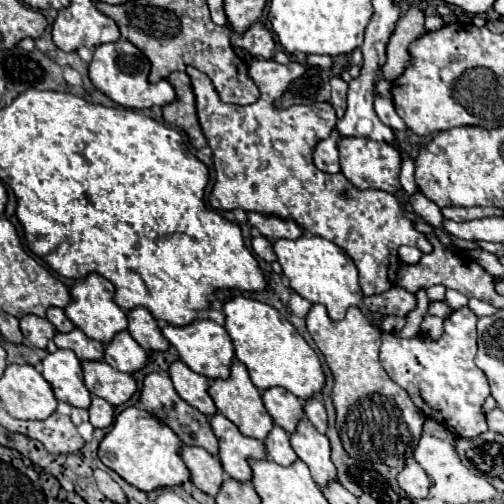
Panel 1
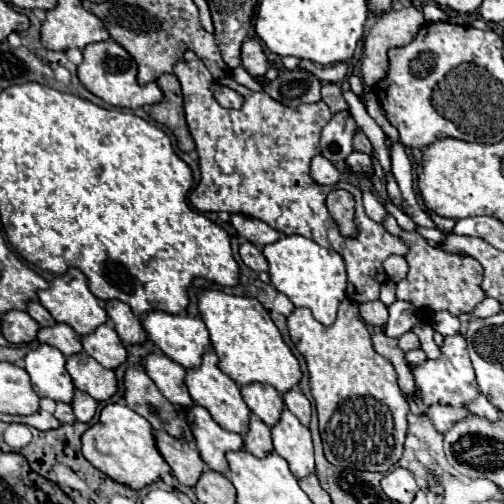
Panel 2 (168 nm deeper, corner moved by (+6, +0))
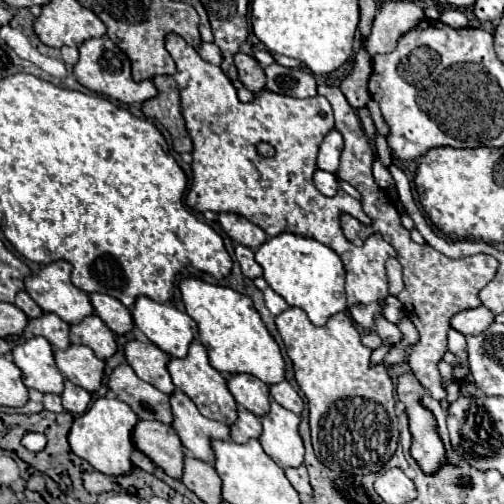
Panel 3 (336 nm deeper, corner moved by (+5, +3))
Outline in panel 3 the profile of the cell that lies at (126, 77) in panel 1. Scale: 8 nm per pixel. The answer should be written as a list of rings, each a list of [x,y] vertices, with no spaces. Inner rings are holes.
[[[109,37],[87,39],[79,47],[79,61],[73,67],[73,75],[89,91],[101,93],[101,95],[111,97],[119,103],[135,103],[135,101],[143,103],[143,101],[157,95],[157,89],[155,89],[151,79],[145,79],[145,81],[139,81],[139,83],[135,83],[131,79],[131,63],[129,63],[127,55]]]

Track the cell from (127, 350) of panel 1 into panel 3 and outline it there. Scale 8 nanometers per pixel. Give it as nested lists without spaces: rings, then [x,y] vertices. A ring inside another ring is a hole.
[[[95,313],[87,315],[81,323],[71,325],[69,337],[71,337],[71,343],[81,343],[91,347],[93,353],[103,361],[117,351],[115,335]]]

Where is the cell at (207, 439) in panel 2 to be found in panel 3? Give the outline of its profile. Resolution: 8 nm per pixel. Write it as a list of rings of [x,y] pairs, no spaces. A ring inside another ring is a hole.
[[[175,389],[169,397],[171,403],[171,413],[173,413],[173,423],[171,427],[177,431],[183,447],[193,453],[193,457],[213,463],[213,451],[209,441],[211,439],[229,439],[229,427],[225,423],[213,421],[203,417],[195,403],[179,389]]]

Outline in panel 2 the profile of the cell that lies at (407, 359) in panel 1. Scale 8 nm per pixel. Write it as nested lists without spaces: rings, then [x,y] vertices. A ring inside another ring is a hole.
[[[462,334],[444,336],[444,342],[440,346],[440,358],[438,360],[426,360],[418,366],[412,366],[412,374],[416,380],[416,390],[426,406],[442,404],[442,406],[466,406],[468,402],[474,402],[478,398],[478,382],[474,376],[474,368],[468,358],[466,350],[466,338]]]

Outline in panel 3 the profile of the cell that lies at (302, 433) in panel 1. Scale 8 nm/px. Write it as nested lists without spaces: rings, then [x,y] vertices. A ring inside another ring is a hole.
[[[271,401],[271,409],[267,415],[261,417],[263,433],[259,443],[263,451],[283,469],[299,467],[303,463],[303,441],[299,437],[299,417],[279,403]]]

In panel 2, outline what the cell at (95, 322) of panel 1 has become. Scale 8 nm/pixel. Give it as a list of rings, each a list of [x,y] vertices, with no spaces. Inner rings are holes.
[[[70,268],[66,274],[58,276],[48,290],[38,292],[38,298],[44,304],[44,308],[54,316],[56,322],[72,326],[80,336],[88,336],[90,332],[94,332],[98,326],[106,324],[106,320],[108,320],[106,310],[102,308],[100,300],[90,292],[88,280],[86,280],[84,272],[78,268]]]

